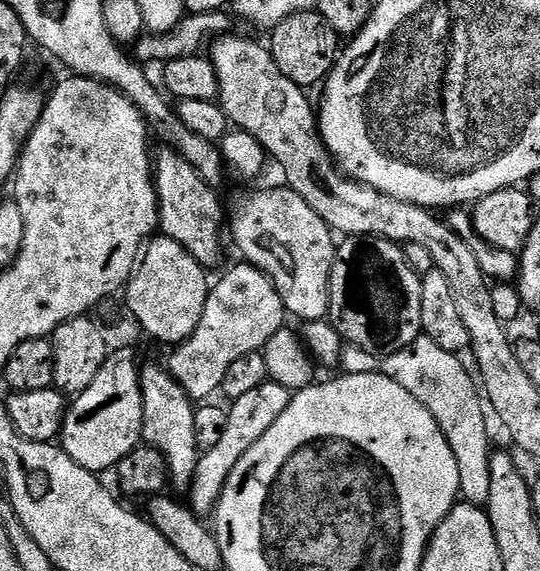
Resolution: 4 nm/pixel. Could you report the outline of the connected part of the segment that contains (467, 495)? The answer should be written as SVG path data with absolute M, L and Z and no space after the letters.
M421 337L406 349L382 356L361 347L345 346L340 354L339 370L346 375L374 375L379 372L398 381L398 385L402 385L402 389L406 389L406 393L417 399L438 421L454 453L454 461L458 461L458 481L463 502L484 505L490 495L490 461L493 452L488 447L488 423L484 420L486 407L473 372L468 372L460 359L463 358L457 352L441 349L434 345L434 341Z

